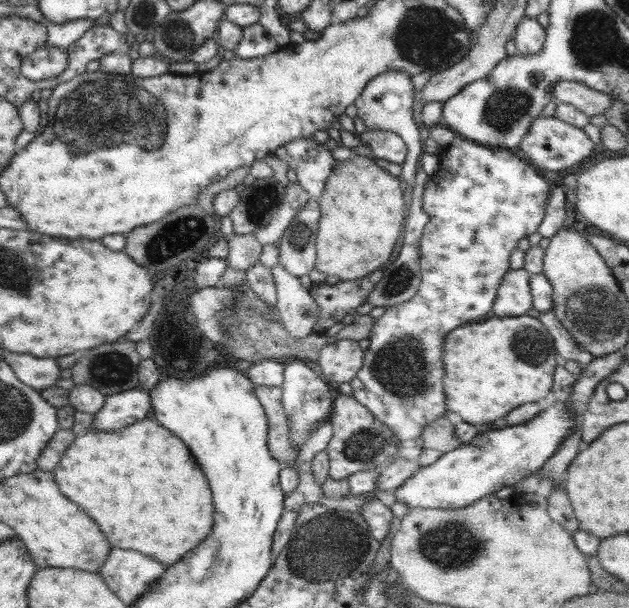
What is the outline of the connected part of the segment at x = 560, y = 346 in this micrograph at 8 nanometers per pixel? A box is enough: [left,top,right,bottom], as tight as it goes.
[538,310,594,365]

